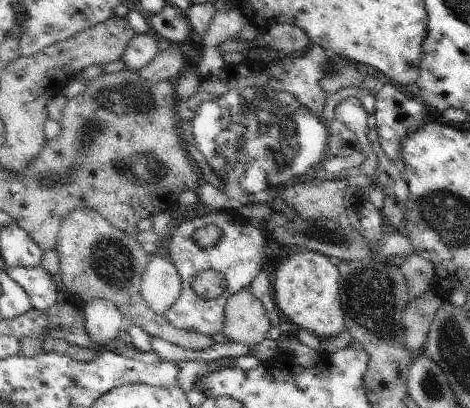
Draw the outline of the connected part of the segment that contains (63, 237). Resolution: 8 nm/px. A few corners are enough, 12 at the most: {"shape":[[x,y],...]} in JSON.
{"shape":[[97,210],[57,236],[69,296],[113,302],[129,324],[193,351],[214,339],[176,328],[141,297],[142,243]]}

